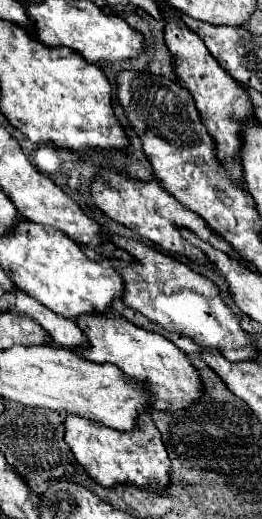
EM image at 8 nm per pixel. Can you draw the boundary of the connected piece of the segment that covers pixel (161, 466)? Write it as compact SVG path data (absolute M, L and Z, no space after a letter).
M143 414L139 424L137 424L137 430L133 430L133 432L117 432L113 428L101 426L97 422L81 418L81 416L67 416L67 420L65 420L65 442L69 444L71 452L75 454L75 460L103 488L117 488L119 484L127 484L127 486L147 490L147 492L153 492L153 494L161 496L161 494L165 494L165 490L171 484L169 454L167 454L167 448L165 448L163 440L161 440L159 430L155 428L155 424L151 420L151 414L147 414L147 416Z

